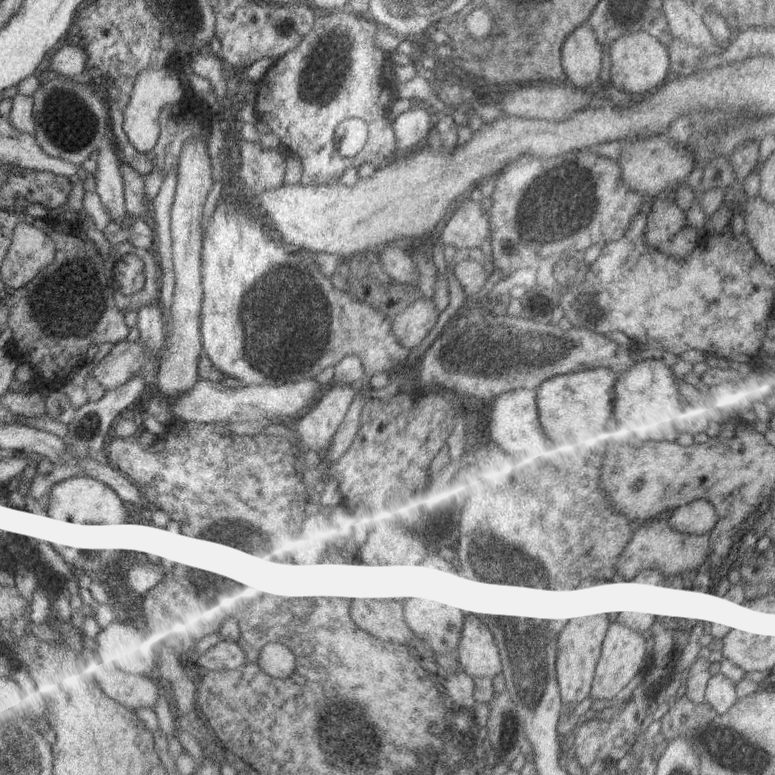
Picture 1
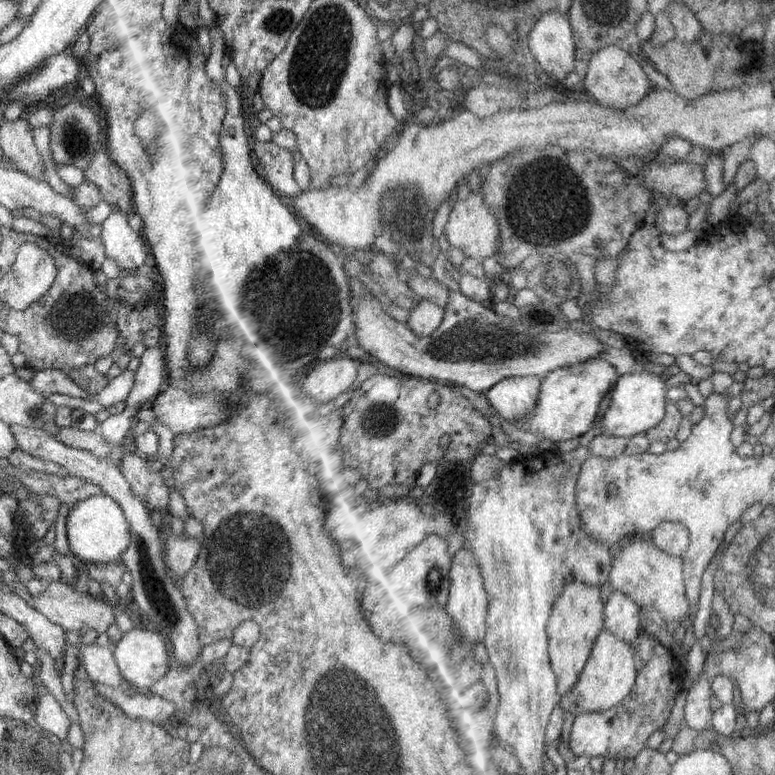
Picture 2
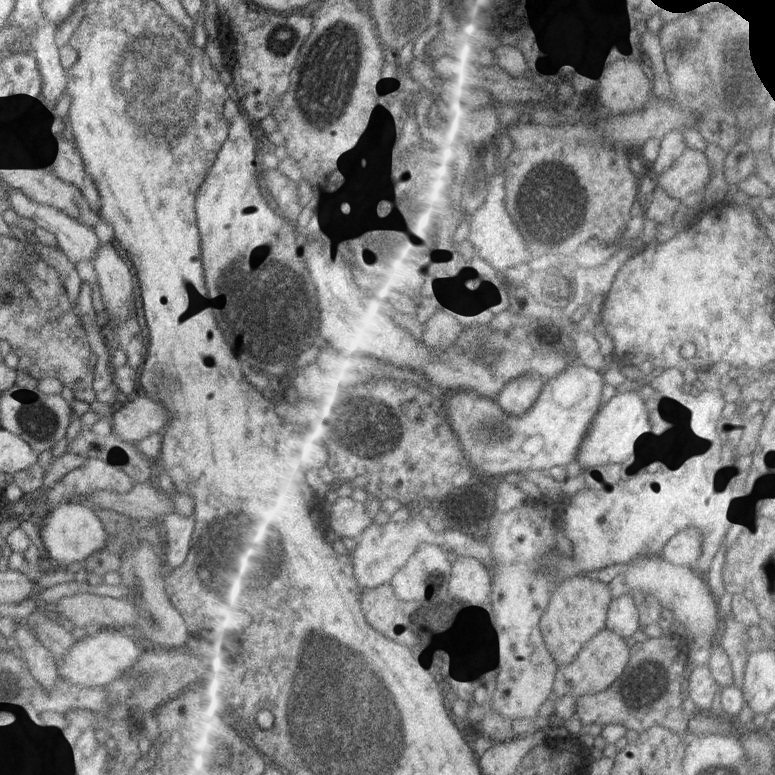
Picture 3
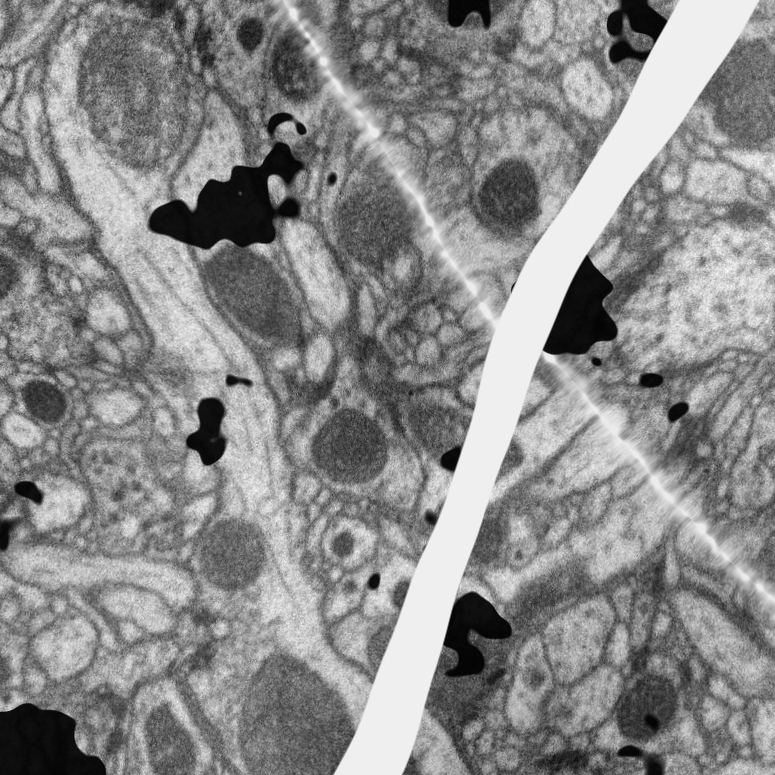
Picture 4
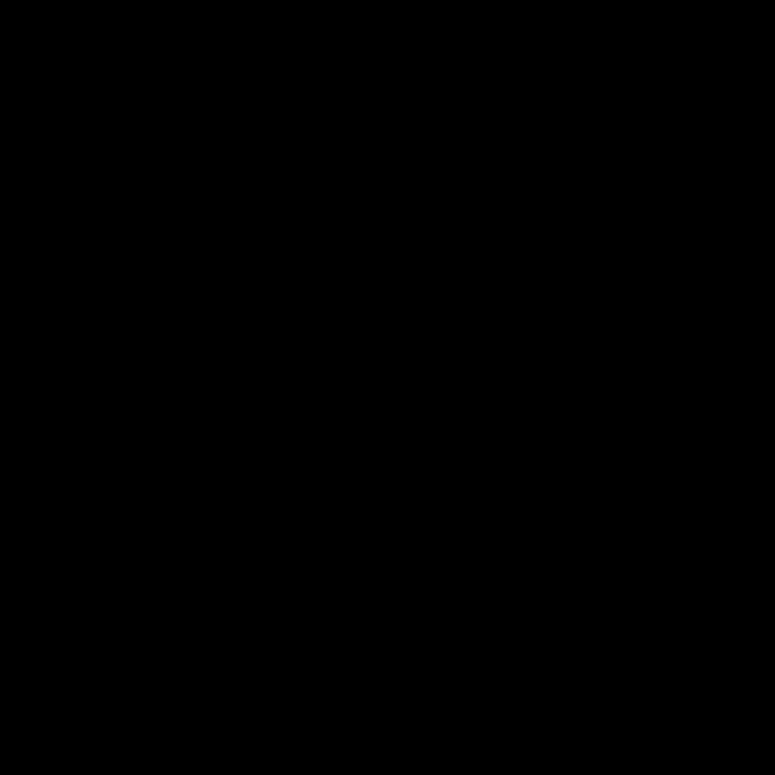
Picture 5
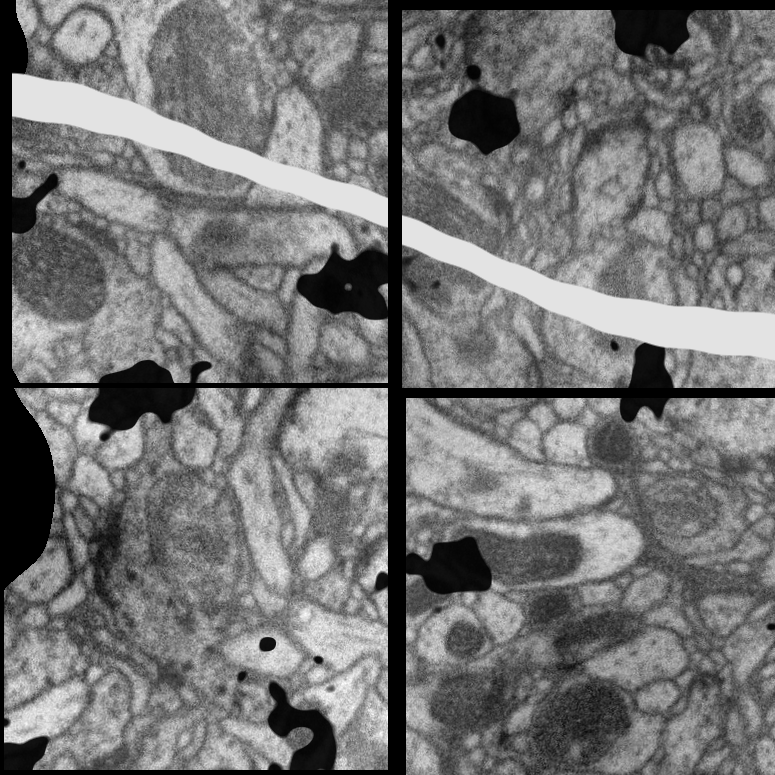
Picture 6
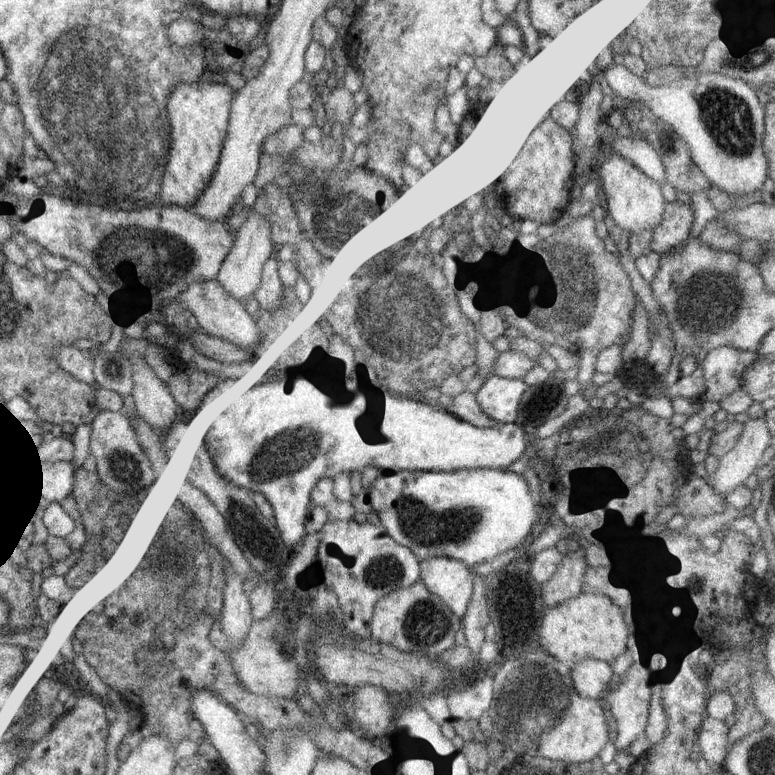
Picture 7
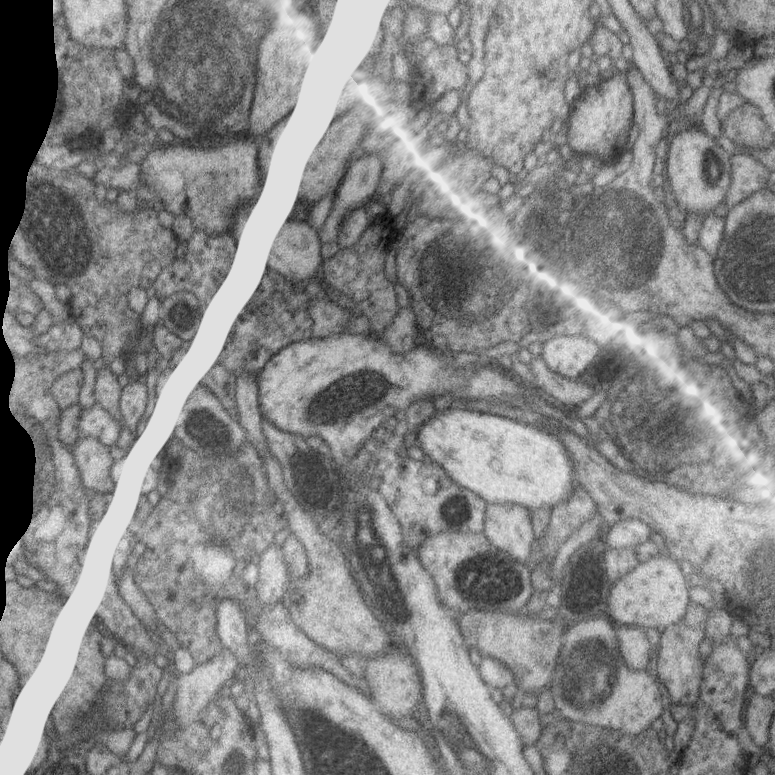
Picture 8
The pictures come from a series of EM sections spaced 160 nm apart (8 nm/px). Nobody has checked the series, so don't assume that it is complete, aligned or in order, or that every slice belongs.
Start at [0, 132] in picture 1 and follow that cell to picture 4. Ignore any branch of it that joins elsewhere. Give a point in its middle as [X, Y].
[59, 223]

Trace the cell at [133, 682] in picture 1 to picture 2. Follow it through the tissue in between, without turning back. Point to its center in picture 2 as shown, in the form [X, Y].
[100, 664]

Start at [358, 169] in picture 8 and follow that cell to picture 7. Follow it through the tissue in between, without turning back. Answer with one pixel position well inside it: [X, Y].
[242, 275]

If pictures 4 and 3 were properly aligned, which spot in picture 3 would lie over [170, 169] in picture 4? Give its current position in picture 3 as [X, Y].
[187, 172]

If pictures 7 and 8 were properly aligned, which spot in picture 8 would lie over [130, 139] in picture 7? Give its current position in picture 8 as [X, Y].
[230, 87]

